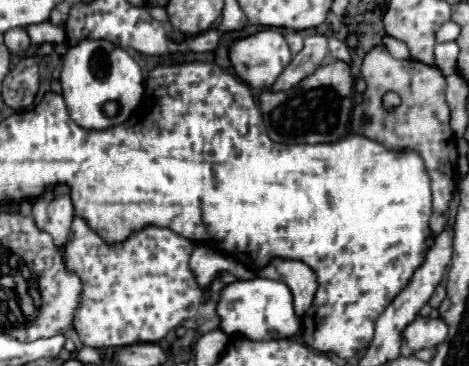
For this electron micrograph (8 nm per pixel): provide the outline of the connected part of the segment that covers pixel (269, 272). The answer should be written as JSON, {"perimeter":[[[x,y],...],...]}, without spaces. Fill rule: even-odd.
{"perimeter":[[[278,258],[278,260],[272,260],[272,264],[266,266],[260,272],[260,276],[284,282],[290,288],[294,296],[294,312],[298,318],[302,318],[306,310],[312,306],[312,300],[316,294],[316,274],[304,262]]]}

